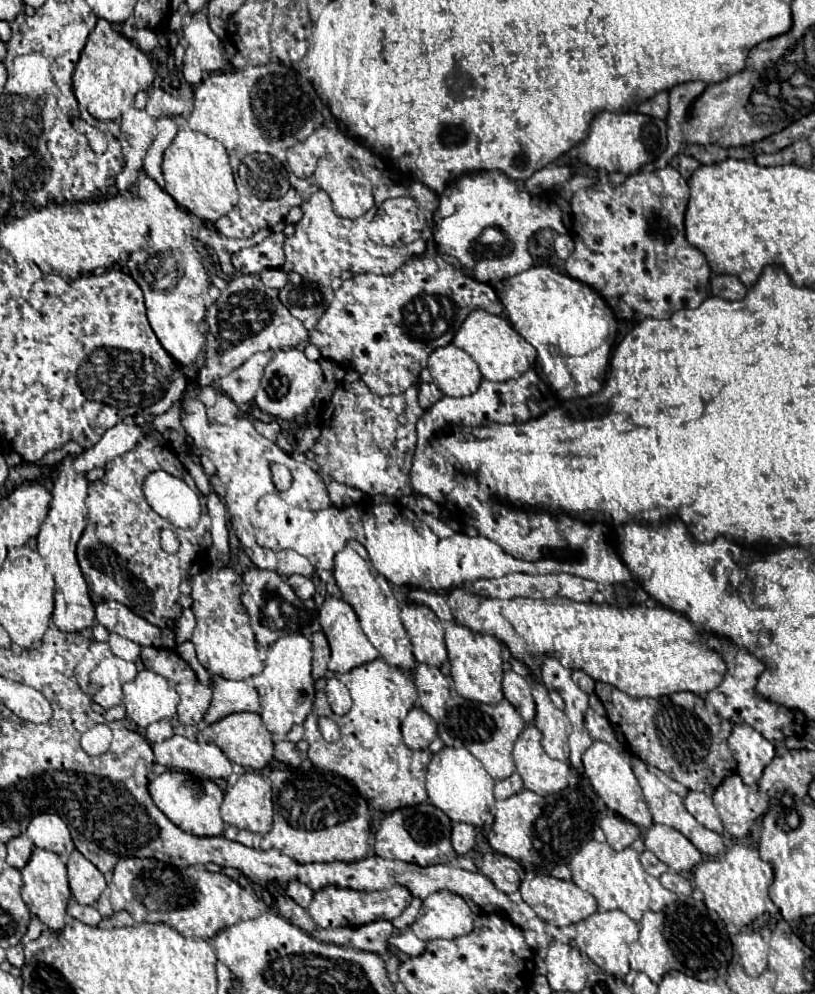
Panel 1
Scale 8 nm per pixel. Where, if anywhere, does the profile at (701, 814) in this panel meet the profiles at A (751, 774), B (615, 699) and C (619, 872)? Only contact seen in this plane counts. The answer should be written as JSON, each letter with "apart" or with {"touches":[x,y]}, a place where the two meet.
{"A":"apart","B":{"touches":[701,791]},"C":"apart"}

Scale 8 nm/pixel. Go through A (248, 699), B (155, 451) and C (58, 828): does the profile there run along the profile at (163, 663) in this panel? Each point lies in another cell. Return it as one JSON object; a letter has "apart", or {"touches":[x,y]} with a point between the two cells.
{"A":{"touches":[209,703]},"B":{"touches":[168,649]},"C":"apart"}

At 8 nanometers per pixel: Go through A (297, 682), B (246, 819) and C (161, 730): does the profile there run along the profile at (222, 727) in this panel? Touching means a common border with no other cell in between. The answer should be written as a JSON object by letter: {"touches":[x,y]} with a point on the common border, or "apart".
{"A":{"touches":[266,725]},"B":{"touches":[254,770]},"C":"apart"}

